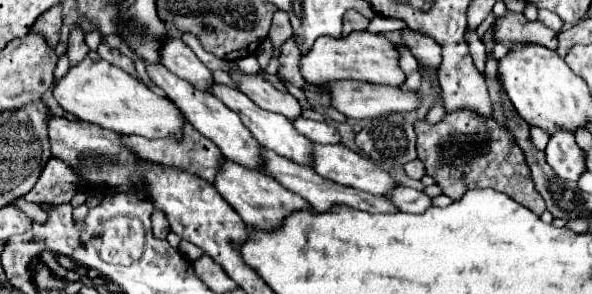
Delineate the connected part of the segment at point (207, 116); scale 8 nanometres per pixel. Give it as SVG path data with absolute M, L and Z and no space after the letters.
M144 63L144 65L146 65L146 73L148 73L148 77L152 79L152 83L158 85L160 89L164 89L166 97L182 111L182 115L184 115L206 139L210 139L212 143L218 145L218 149L222 151L224 157L228 157L228 159L232 159L232 161L236 161L236 163L242 163L242 165L248 167L248 169L258 169L258 167L260 167L260 163L256 163L256 161L258 161L258 143L256 143L256 139L250 135L250 131L242 125L240 117L238 117L232 109L228 109L228 107L226 107L220 99L216 99L214 95L210 95L210 93L206 93L206 91L200 91L200 89L192 87L192 83L188 83L188 81L184 81L184 79L172 75L172 73L170 73L166 67L162 67L160 63Z

